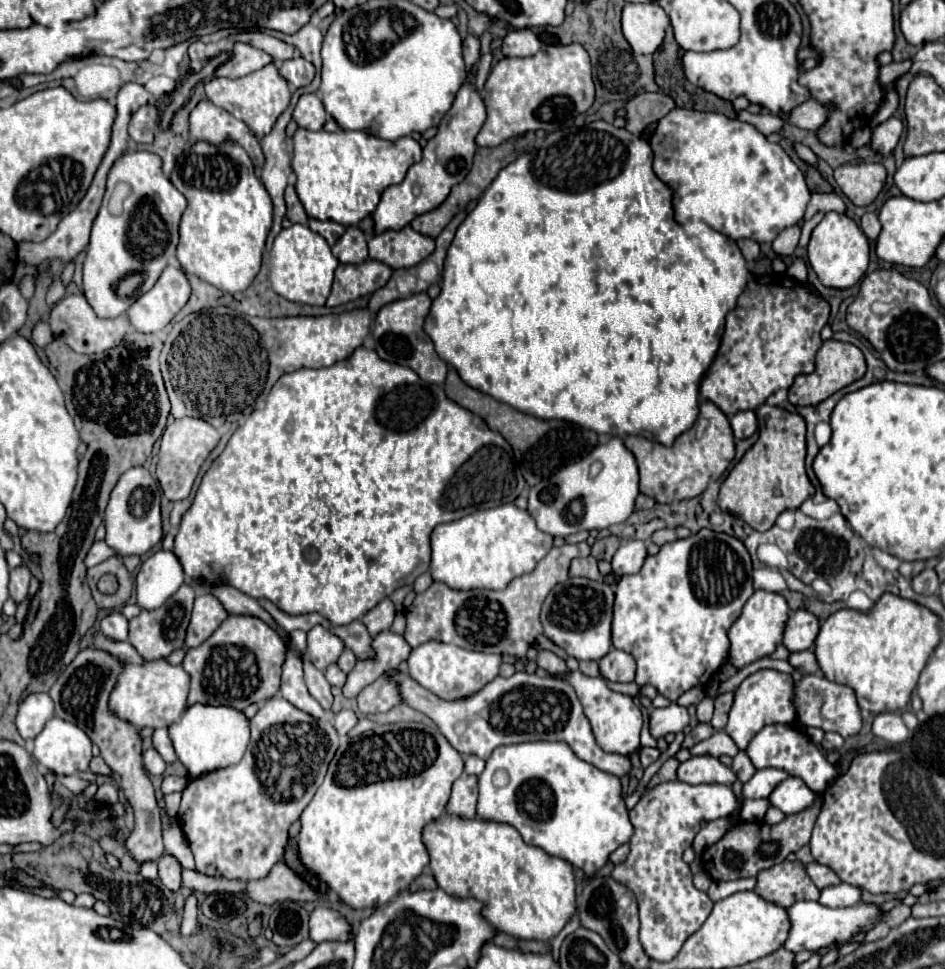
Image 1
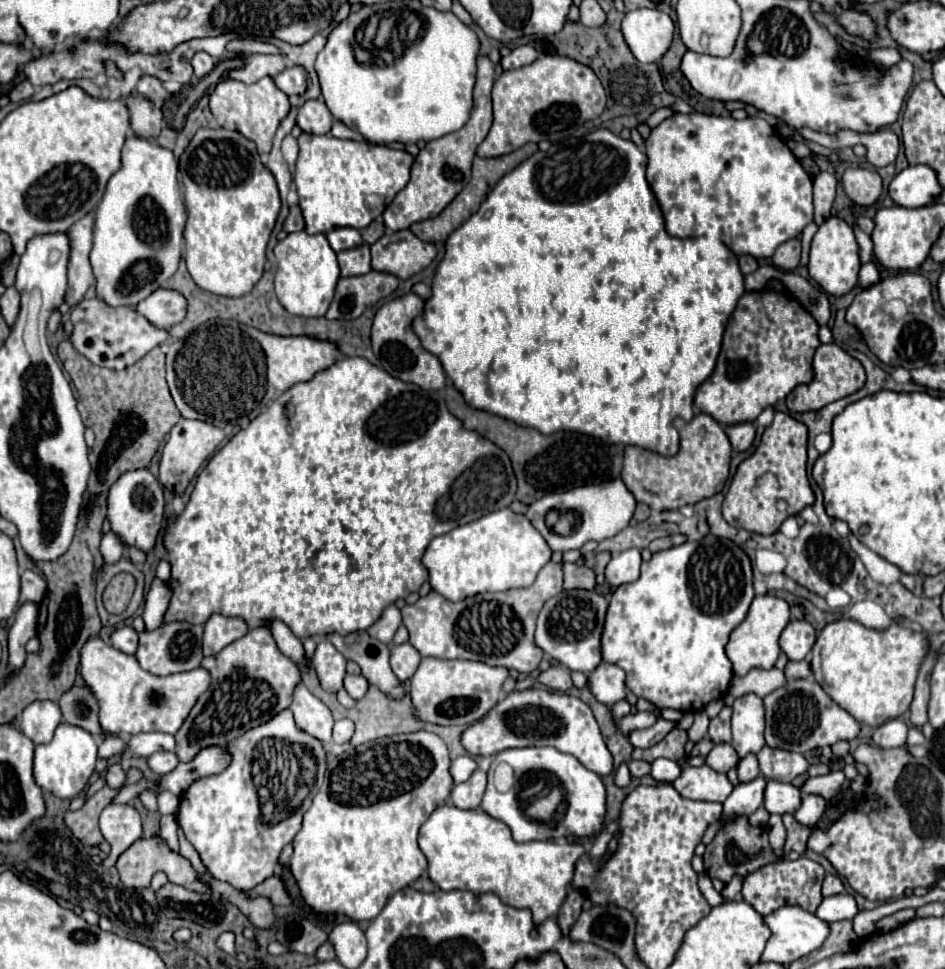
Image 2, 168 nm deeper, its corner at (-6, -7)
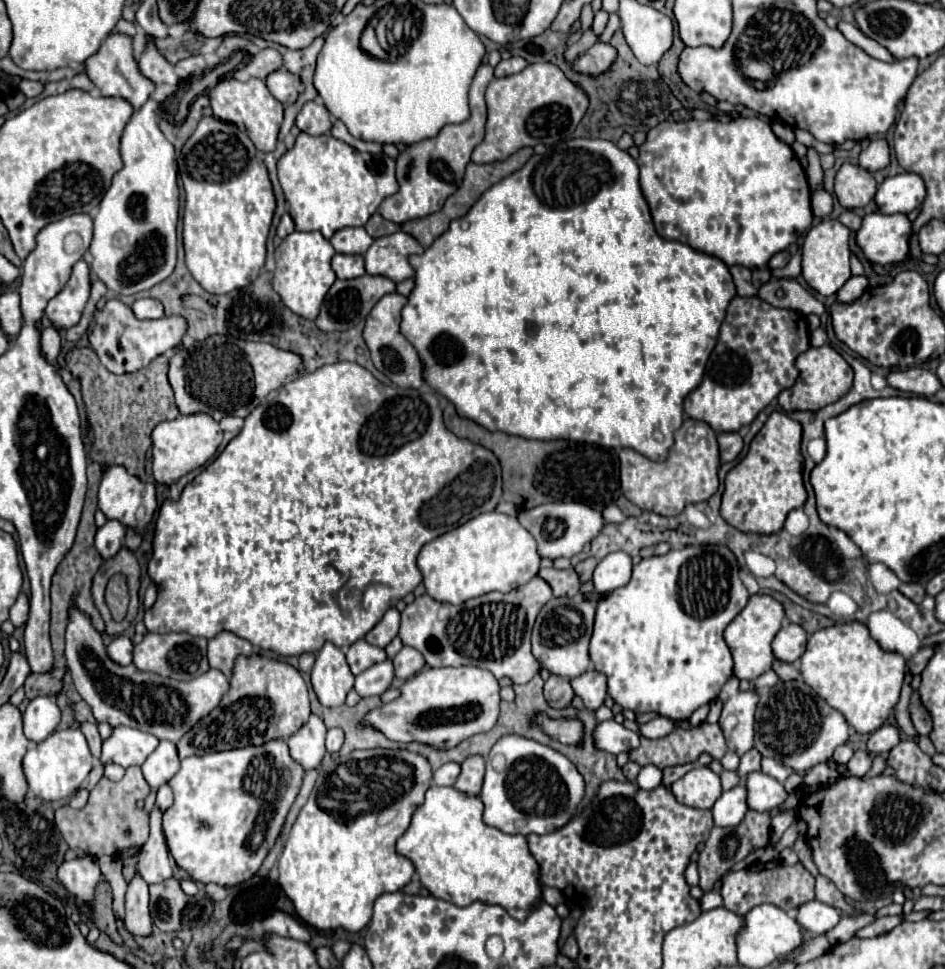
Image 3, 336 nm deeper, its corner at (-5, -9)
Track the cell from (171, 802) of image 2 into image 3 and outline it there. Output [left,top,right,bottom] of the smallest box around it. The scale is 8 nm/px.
[157,784,173,812]

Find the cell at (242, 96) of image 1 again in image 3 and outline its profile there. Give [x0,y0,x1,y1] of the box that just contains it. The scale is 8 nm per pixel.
[209,78,283,152]

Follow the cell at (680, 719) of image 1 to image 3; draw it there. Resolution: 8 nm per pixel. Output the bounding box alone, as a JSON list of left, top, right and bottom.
[595,720,639,754]

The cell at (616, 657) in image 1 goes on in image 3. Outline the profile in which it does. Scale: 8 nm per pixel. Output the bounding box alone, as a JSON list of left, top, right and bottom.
[571,670,607,710]

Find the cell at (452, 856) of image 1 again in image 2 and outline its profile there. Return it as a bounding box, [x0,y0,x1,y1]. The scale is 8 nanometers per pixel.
[418,804,586,924]

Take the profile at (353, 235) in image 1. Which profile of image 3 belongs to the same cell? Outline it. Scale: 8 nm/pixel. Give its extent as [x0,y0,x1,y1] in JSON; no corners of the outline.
[331,254,365,278]

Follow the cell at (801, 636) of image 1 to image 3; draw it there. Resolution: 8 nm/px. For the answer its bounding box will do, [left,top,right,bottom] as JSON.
[773,624,807,662]

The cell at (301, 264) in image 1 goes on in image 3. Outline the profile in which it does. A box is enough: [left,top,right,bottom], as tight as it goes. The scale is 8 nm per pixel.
[273,232,337,320]

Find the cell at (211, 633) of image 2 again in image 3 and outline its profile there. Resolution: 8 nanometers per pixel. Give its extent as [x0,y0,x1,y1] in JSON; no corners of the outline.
[207,630,253,676]

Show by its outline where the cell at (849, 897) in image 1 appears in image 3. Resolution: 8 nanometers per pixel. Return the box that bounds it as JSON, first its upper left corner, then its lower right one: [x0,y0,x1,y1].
[797,900,841,934]

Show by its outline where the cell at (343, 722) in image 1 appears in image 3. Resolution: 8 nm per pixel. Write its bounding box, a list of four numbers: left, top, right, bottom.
[327,728,345,752]

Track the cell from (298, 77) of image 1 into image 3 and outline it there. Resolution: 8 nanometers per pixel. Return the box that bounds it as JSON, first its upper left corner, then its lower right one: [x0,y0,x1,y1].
[265,70,301,104]

